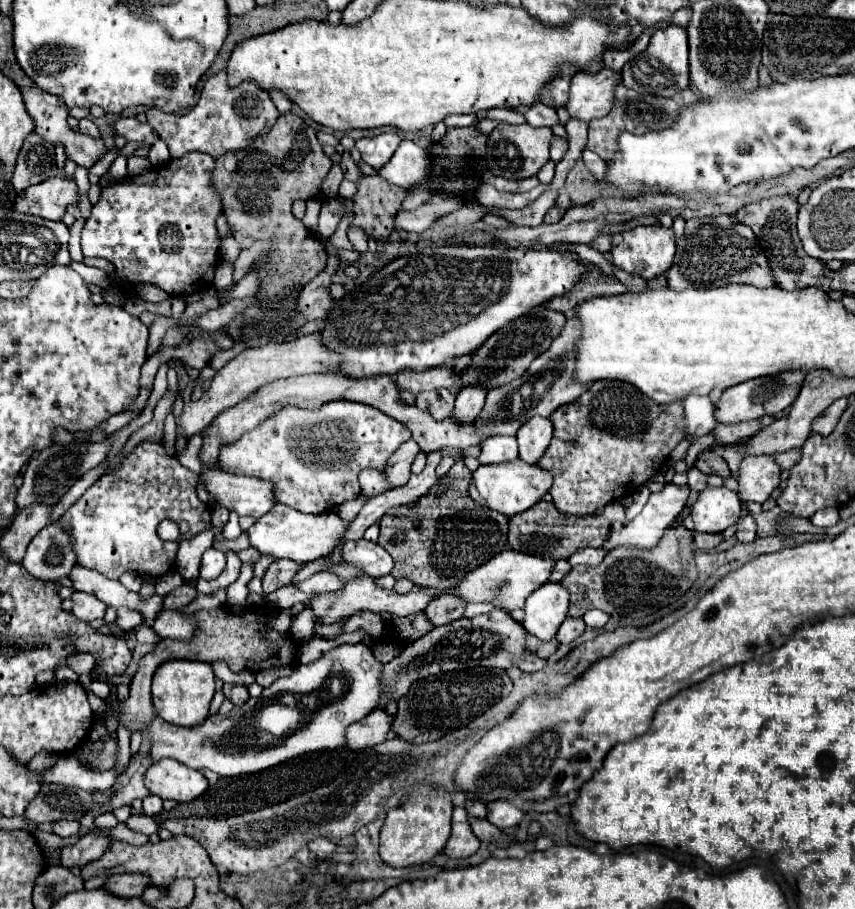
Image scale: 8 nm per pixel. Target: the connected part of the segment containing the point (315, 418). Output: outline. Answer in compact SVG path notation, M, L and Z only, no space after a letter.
M335 400L317 410L281 408L237 442L225 444L219 464L233 474L275 482L275 496L281 504L303 514L321 514L345 500L355 500L359 492L357 474L365 468L383 472L389 456L405 440L411 440L411 432L395 418L365 404Z

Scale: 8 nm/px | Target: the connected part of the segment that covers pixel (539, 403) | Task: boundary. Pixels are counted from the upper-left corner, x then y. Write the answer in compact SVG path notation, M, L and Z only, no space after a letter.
M571 314L561 334L553 340L551 348L545 350L541 356L537 356L537 360L533 360L533 364L529 366L529 374L513 380L511 384L489 390L485 406L475 422L475 428L481 440L489 436L497 436L497 434L515 436L519 426L531 420L533 416L549 418L555 412L555 408L577 400L585 390L589 390L591 384L577 384L575 380L571 380L575 370L575 358L577 358L575 344L577 344L579 332L581 332L581 322L577 320L577 314Z

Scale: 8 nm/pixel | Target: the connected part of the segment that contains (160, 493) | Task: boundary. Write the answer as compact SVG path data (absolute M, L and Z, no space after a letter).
M145 442L137 444L129 456L121 464L117 464L117 470L107 472L103 478L99 478L81 498L75 502L59 520L59 524L71 534L73 548L77 552L77 562L85 568L93 568L107 578L119 578L123 572L137 572L139 576L151 576L159 578L165 572L171 570L177 556L177 542L163 542L157 536L157 526L163 520L173 520L181 528L181 540L189 540L205 530L213 530L211 524L211 512L205 502L197 498L195 484L199 476L185 466L175 456L167 456L163 444L157 442Z

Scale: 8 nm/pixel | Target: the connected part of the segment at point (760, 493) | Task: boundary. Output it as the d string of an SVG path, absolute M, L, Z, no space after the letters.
M745 456L739 470L739 498L763 504L781 482L781 468L773 456Z

